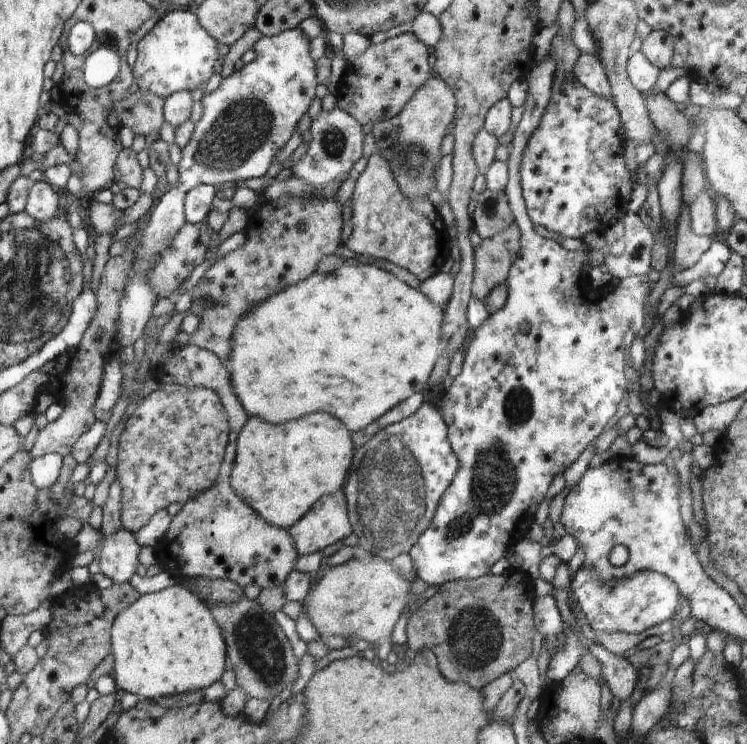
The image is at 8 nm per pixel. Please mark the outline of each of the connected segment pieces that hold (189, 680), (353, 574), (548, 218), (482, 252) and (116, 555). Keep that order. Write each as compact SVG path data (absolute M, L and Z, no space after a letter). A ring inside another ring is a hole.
M179 581L160 592L141 595L132 606L118 614L111 629L111 655L114 660L112 678L119 694L132 693L148 700L203 691L220 680L226 670L226 646L216 620L212 618L208 605Z
M374 558L349 560L333 566L320 574L307 595L306 612L320 638L336 637L340 644L349 644L359 639L370 644L390 636L396 620L404 612L404 604L411 589L412 580L402 580L391 561Z
M572 74L567 76L560 90L552 90L540 124L522 152L520 183L529 218L563 237L582 239L602 224L604 210L618 206L618 184L626 176L617 108L577 83Z
M514 223L494 238L482 240L474 252L473 297L484 302L498 285L505 283L520 248L520 232Z
M122 529L105 536L100 544L100 573L108 577L113 584L129 582L138 568L138 555L141 550L133 533Z

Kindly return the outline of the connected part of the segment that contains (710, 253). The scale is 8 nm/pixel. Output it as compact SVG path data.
M718 237L712 246L698 258L698 262L691 268L683 269L682 274L673 276L673 284L686 287L692 280L705 278L706 276L718 277L725 267L730 263L731 251L724 243L722 237Z

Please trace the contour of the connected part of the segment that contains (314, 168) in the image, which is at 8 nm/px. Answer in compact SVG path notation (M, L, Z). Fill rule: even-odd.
M338 107L330 112L320 110L316 118L312 120L310 145L308 152L300 158L300 161L292 170L293 176L298 176L306 184L313 188L324 188L334 182L349 178L350 172L355 163L362 158L362 147L364 135L362 123L353 118L351 112L339 109Z

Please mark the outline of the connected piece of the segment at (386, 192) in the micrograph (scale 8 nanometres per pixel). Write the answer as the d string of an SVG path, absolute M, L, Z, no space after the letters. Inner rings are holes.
M381 151L368 158L368 166L356 180L352 195L352 234L346 240L350 251L367 257L390 261L406 268L418 280L425 282L441 273L451 256L448 228L429 198L406 198L398 188L389 162Z

